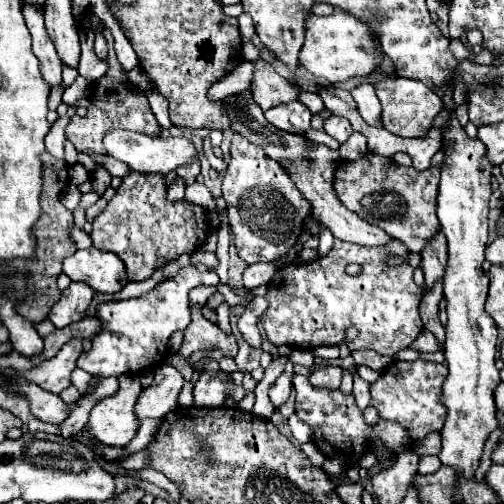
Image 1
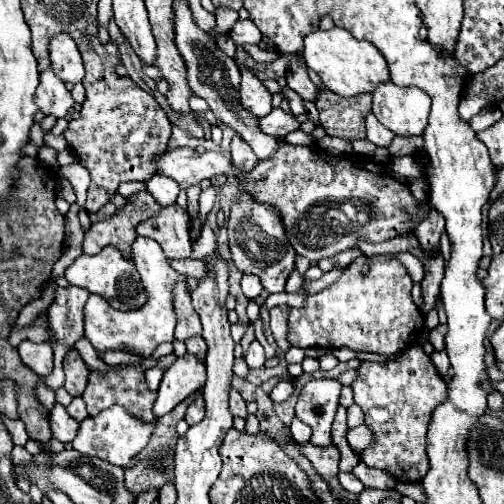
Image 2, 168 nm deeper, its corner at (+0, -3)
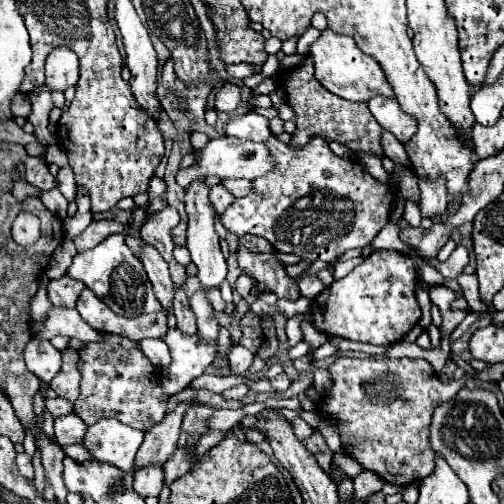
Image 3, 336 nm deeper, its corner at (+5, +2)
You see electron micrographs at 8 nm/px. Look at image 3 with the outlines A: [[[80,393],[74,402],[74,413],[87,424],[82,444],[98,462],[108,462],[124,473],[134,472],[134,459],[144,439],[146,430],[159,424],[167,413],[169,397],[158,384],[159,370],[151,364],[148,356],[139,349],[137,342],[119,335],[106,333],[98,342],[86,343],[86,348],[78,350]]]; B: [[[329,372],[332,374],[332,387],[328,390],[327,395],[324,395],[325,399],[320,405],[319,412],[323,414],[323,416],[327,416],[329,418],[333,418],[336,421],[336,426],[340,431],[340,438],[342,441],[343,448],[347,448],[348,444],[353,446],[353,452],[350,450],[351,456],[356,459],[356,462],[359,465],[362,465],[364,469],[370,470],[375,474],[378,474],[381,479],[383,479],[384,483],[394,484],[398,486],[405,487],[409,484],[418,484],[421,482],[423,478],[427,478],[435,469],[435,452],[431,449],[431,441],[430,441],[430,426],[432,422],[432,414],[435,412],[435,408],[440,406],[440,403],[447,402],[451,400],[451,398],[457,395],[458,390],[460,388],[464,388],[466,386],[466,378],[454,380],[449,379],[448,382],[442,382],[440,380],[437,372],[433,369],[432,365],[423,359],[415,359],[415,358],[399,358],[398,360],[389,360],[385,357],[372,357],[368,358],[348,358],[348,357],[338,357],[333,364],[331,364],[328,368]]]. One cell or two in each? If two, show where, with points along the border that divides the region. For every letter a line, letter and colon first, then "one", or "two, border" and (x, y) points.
A: two, border (88, 427), (99, 419), (115, 417), (144, 432)
B: one

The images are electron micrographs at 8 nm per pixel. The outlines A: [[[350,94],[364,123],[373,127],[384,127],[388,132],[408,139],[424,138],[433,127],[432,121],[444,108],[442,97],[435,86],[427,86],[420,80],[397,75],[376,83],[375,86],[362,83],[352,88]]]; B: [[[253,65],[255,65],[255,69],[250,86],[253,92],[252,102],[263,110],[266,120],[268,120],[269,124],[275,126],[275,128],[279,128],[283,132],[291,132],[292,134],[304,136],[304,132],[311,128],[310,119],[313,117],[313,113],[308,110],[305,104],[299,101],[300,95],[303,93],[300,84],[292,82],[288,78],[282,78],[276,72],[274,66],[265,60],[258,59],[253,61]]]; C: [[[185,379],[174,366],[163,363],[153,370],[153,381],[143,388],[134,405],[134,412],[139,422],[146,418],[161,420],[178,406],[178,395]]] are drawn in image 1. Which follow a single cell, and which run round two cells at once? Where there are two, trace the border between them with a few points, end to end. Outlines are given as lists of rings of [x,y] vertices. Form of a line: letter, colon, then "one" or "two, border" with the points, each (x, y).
A: two, border (375, 86), (375, 94), (379, 99), (381, 108), (380, 123), (382, 126)
B: two, border (298, 100), (279, 103), (263, 111)
C: one

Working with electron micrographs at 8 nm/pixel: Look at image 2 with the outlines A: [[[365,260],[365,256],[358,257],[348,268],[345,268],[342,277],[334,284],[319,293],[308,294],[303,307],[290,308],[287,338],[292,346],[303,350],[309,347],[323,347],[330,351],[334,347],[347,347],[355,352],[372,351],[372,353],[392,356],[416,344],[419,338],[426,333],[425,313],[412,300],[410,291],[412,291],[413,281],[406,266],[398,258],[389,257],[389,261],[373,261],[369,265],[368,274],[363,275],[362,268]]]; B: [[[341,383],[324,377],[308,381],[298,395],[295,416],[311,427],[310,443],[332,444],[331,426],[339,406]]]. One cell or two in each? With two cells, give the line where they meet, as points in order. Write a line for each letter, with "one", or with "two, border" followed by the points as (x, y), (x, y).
A: one
B: one

